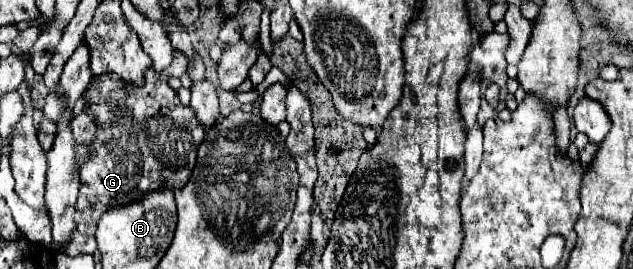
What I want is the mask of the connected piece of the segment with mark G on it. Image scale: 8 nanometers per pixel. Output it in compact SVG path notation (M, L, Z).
M175 50L173 62L163 72L157 74L149 68L143 86L121 82L121 78L113 74L101 74L101 78L89 82L83 98L87 100L85 112L97 124L97 142L93 142L93 158L79 170L81 188L75 222L81 234L93 236L99 216L111 206L131 204L149 190L177 190L189 182L205 130L193 110L183 106L177 92L167 84L168 76L178 78L187 69L187 56Z

